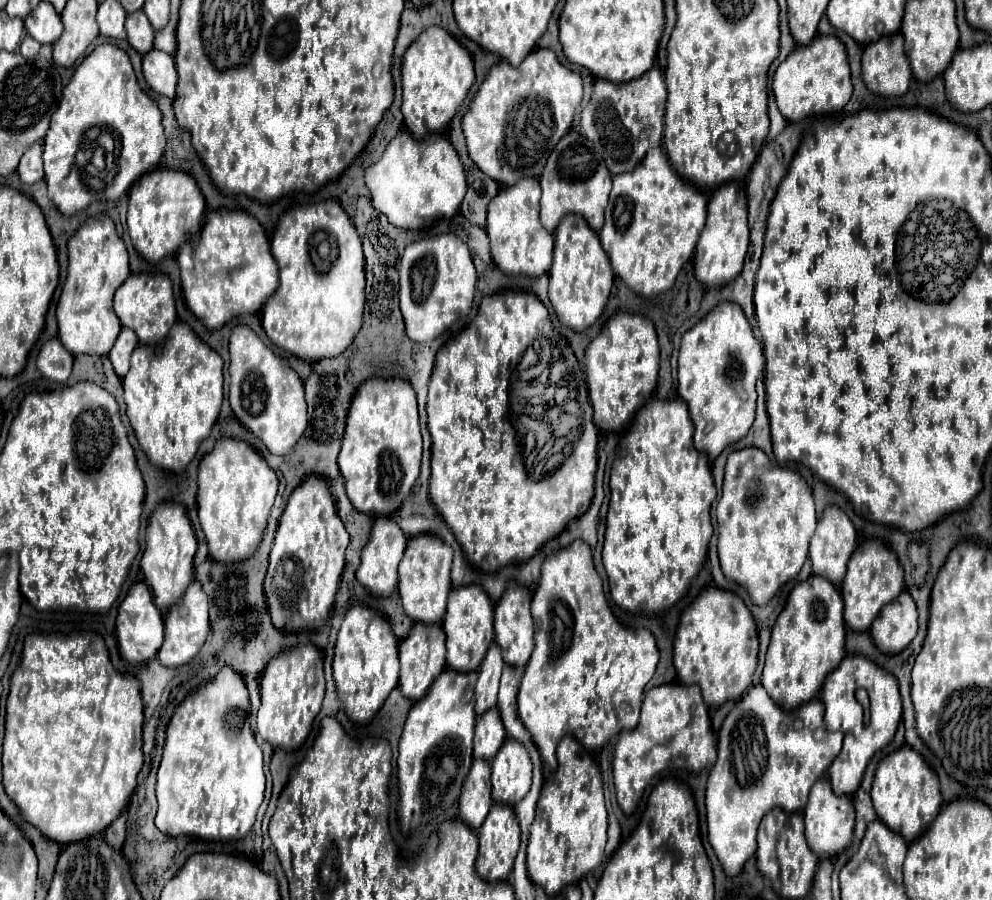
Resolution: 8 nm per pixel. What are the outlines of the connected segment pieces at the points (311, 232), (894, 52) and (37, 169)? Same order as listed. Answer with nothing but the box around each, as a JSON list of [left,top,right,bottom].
[[262,200,364,362],[862,32,910,96],[18,142,44,184]]

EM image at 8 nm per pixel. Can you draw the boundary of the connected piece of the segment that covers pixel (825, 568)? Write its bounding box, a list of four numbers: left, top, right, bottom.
[810,506,854,586]

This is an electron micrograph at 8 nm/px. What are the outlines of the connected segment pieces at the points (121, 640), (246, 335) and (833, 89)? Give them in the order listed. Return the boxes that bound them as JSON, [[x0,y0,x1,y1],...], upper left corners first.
[[116,582,164,662],[230,324,306,456],[772,36,852,122]]

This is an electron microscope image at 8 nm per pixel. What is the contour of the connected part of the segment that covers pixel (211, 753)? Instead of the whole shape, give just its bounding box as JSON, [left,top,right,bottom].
[156,666,264,840]

